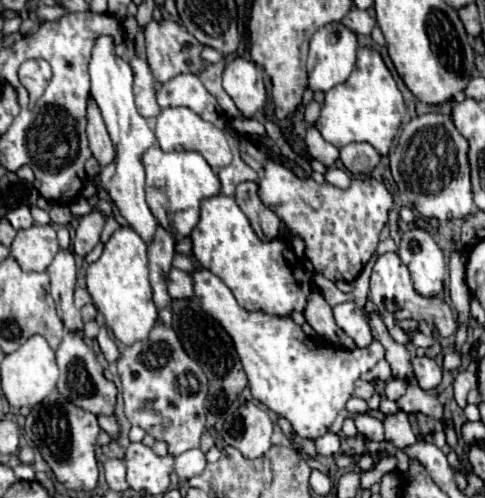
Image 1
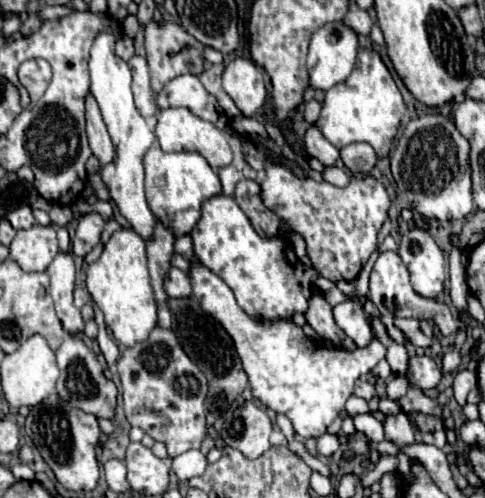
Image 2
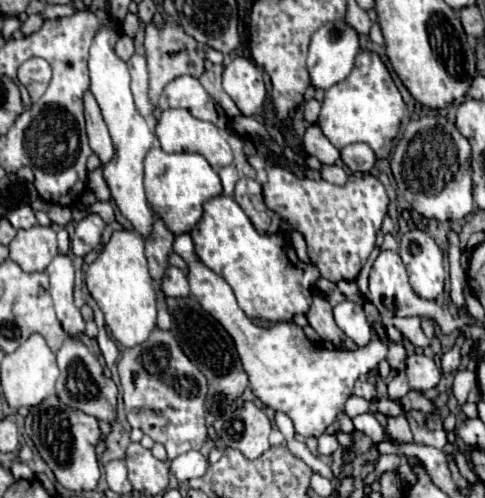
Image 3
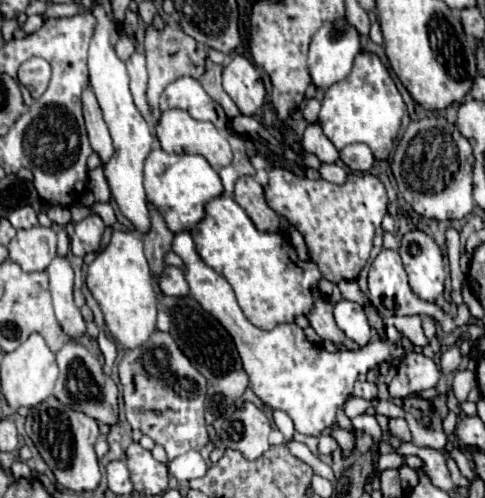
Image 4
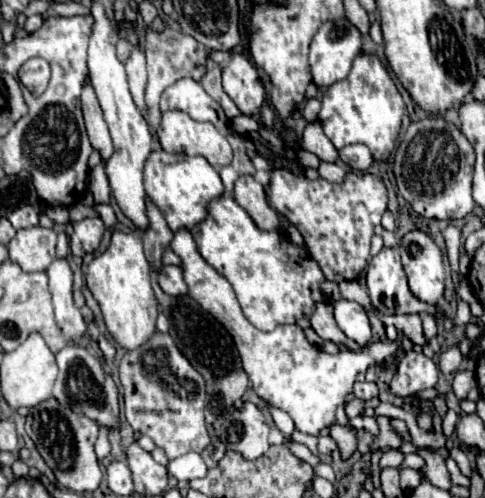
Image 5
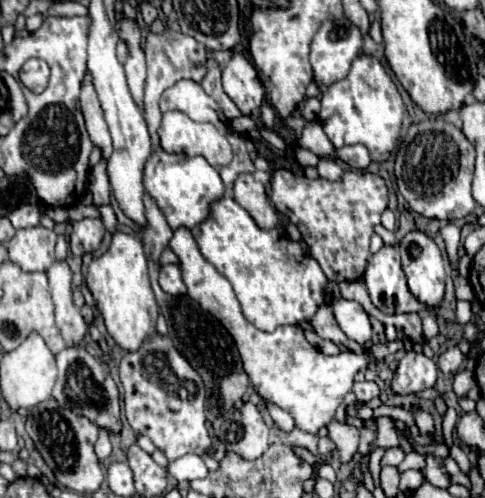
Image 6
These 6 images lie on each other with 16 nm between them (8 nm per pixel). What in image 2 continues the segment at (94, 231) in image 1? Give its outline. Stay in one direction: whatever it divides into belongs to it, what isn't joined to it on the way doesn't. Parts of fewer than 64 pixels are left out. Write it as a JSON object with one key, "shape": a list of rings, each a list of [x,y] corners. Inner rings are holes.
{"shape":[[[96,212],[86,214],[76,226],[76,234],[72,238],[72,252],[76,256],[86,256],[100,242],[104,224],[106,222],[102,220],[100,214],[96,214]]]}

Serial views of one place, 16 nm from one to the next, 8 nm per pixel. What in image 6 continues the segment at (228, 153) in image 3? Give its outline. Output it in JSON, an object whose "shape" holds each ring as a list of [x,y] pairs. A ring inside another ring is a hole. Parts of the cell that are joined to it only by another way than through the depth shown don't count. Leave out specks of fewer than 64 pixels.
{"shape":[[[166,112],[158,128],[160,144],[166,152],[204,156],[214,168],[226,166],[232,160],[232,148],[212,124],[190,120],[184,112]]]}

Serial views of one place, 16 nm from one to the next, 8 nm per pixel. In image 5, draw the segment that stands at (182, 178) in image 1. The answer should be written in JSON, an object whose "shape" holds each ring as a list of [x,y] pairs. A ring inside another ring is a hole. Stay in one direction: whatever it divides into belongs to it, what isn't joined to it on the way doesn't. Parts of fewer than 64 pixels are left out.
{"shape":[[[156,148],[146,160],[144,168],[144,188],[146,194],[164,214],[168,226],[176,232],[180,228],[194,228],[208,216],[208,204],[224,194],[224,184],[218,172],[202,156],[186,154],[168,154],[162,148]]]}

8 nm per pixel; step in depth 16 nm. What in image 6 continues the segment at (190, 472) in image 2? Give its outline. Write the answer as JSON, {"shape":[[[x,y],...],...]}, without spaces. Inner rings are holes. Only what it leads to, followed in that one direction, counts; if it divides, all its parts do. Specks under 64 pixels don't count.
{"shape":[[[182,456],[180,460],[174,460],[168,466],[168,472],[176,480],[188,480],[188,482],[208,476],[208,468],[200,456]]]}

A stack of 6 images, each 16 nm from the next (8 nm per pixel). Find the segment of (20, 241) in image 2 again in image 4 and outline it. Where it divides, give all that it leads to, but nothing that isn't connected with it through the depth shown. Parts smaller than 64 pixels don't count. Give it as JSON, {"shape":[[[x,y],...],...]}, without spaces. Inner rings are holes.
{"shape":[[[44,226],[18,230],[8,244],[10,260],[24,272],[42,272],[56,256],[56,232]]]}

